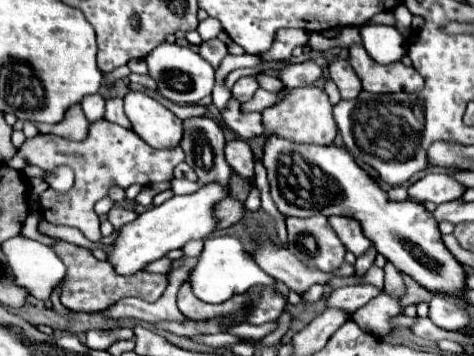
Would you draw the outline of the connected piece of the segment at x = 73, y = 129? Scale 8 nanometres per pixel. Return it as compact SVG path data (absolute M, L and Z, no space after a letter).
M71 106L65 114L65 120L59 124L37 124L39 132L55 134L67 140L85 140L89 132L89 120L85 118L81 106Z

